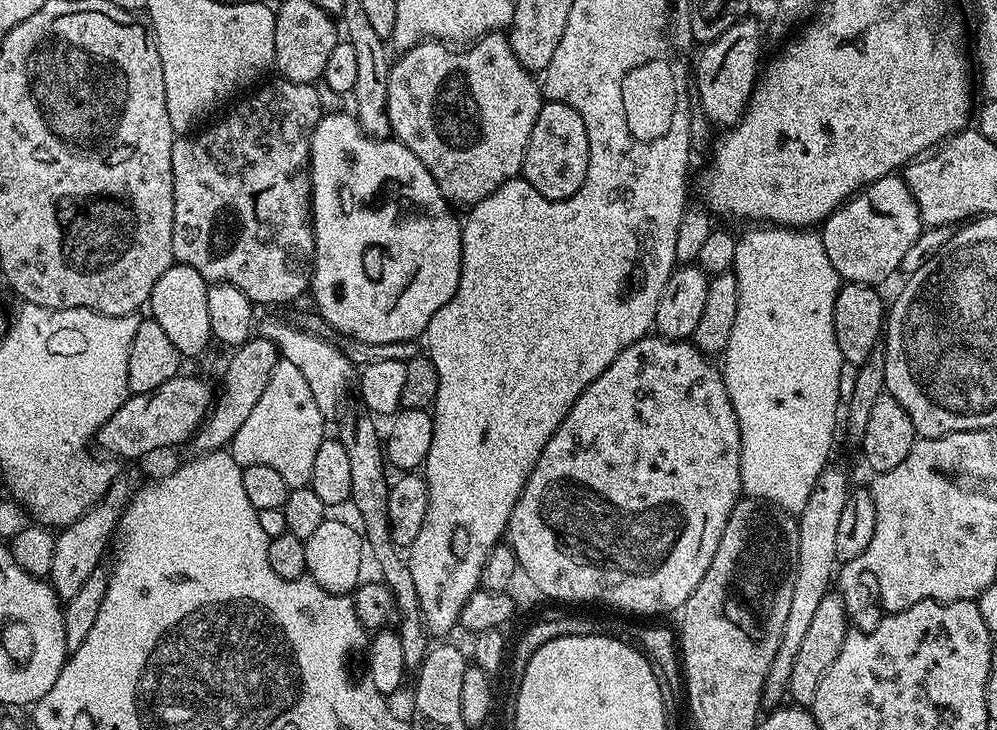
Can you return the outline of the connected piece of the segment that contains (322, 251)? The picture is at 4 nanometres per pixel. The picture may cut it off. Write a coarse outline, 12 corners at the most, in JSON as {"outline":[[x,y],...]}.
{"outline":[[347,111],[310,142],[310,296],[333,333],[415,341],[461,221]]}

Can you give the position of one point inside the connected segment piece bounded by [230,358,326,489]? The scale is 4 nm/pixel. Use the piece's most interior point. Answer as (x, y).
(284, 430)

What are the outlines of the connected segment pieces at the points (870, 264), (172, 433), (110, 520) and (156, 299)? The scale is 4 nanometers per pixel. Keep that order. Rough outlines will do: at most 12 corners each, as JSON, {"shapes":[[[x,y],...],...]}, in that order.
{"shapes":[[[899,175],[822,225],[841,281],[880,286],[920,237]],[[181,374],[132,394],[95,434],[136,460],[191,441],[213,408],[204,380]],[[113,479],[104,499],[55,533],[46,579],[61,601],[97,575],[132,501]],[[174,262],[150,294],[151,319],[181,357],[213,343],[208,281]]]}

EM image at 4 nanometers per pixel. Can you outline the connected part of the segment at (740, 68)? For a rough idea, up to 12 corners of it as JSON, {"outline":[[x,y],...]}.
{"outline":[[753,18],[703,45],[698,108],[717,129],[740,123],[762,68]]}

